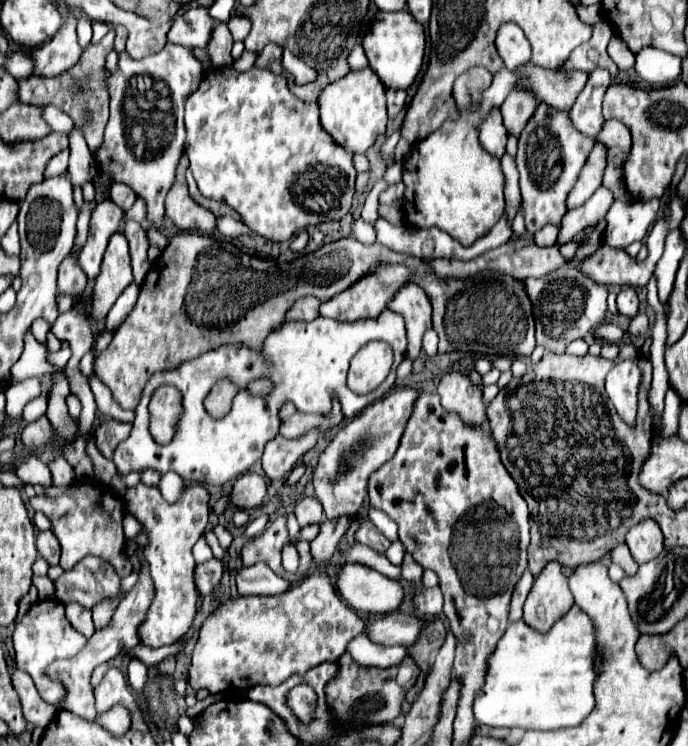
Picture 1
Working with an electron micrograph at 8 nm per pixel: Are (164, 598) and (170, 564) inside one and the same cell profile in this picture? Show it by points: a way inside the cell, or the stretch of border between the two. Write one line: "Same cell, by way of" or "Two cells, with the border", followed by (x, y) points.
Same cell, by way of (168, 582)

